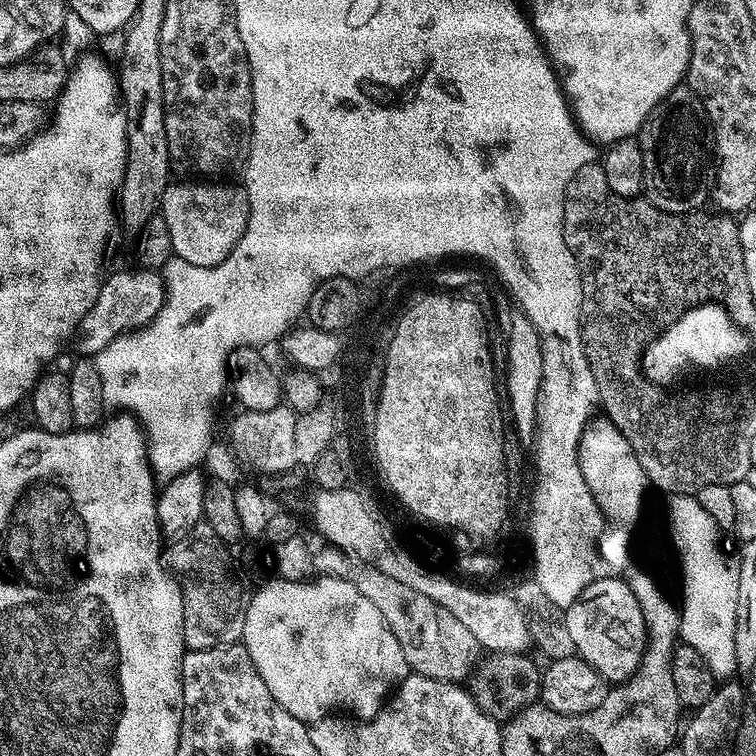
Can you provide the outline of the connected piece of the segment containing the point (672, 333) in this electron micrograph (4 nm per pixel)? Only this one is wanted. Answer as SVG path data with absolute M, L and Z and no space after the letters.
M700 308L700 310L694 310L692 314L688 314L686 318L678 320L674 326L666 328L666 330L657 336L655 340L648 343L648 347L645 348L642 357L642 373L649 383L662 386L664 393L666 394L666 402L668 404L676 404L676 378L690 366L714 366L730 356L736 356L742 348L744 348L744 340L748 337L745 329L739 328L732 324L727 319L727 314L723 313L722 308Z

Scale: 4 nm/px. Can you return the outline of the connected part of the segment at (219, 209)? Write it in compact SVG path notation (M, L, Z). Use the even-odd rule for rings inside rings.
M169 183L160 198L158 214L166 222L172 243L171 255L184 258L193 266L218 266L244 237L248 225L248 195L239 183Z

